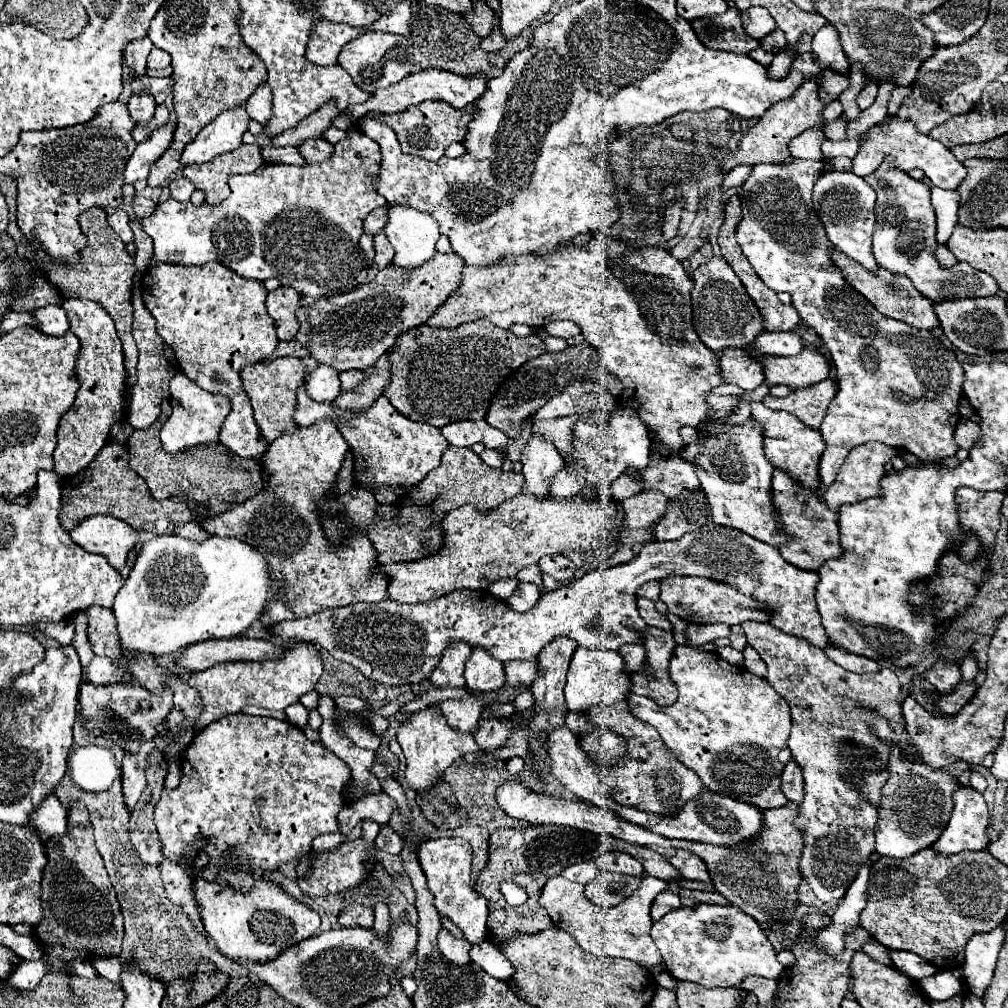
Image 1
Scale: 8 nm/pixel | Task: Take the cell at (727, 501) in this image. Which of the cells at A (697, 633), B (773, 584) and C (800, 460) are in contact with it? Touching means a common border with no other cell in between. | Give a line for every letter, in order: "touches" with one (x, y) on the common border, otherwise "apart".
A: apart
B: touches (744, 533)
C: touches (763, 443)

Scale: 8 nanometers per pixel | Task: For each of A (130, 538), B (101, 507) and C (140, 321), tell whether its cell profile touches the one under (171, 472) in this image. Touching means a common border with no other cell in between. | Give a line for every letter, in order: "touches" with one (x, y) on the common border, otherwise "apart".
A: apart
B: touches (148, 486)
C: touches (156, 418)

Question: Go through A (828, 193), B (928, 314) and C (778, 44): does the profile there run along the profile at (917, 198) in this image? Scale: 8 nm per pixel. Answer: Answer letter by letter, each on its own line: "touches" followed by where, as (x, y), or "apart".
A: touches (875, 220)
B: touches (910, 281)
C: apart

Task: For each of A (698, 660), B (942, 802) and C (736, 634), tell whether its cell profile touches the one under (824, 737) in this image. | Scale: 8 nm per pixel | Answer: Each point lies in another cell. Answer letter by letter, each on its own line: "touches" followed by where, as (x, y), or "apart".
A: touches (789, 712)
B: touches (874, 830)
C: touches (744, 633)

